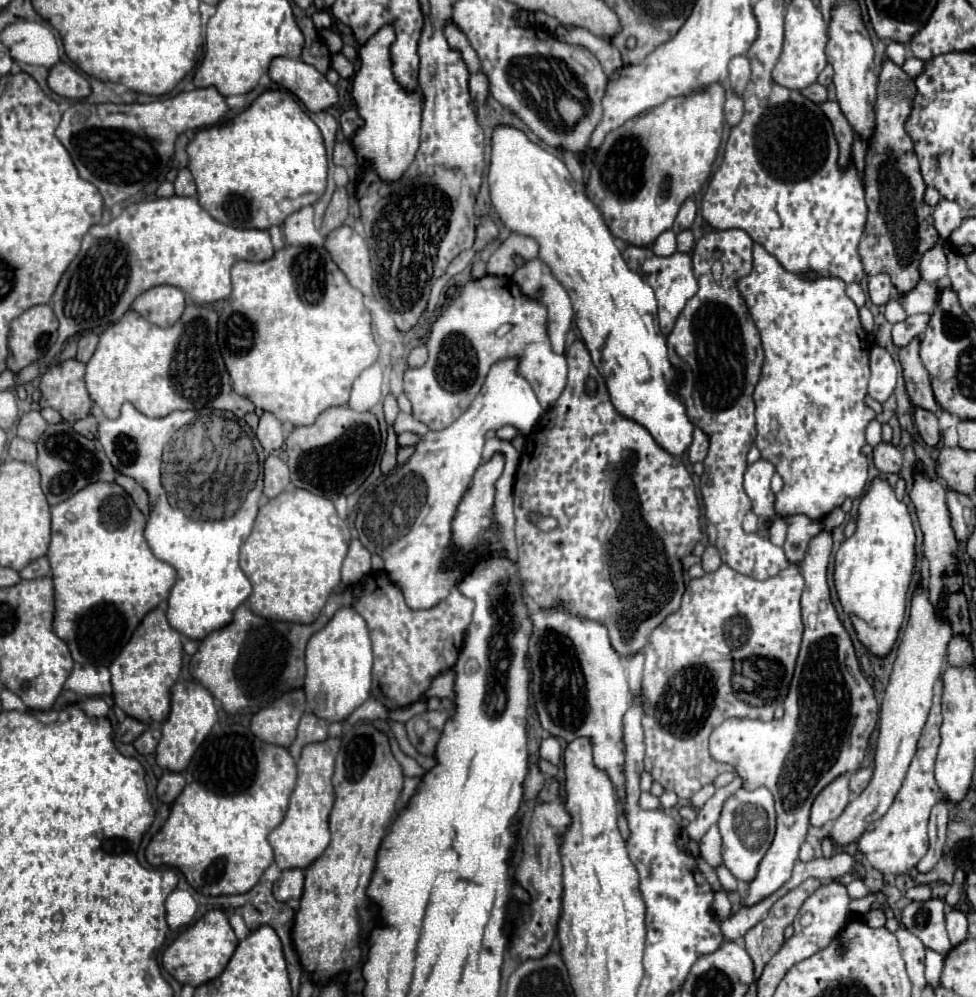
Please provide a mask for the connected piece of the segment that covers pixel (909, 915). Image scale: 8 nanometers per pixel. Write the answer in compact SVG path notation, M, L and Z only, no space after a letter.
M938 898L926 902L910 902L902 910L902 924L918 936L926 948L946 956L952 948L944 926L944 902Z

